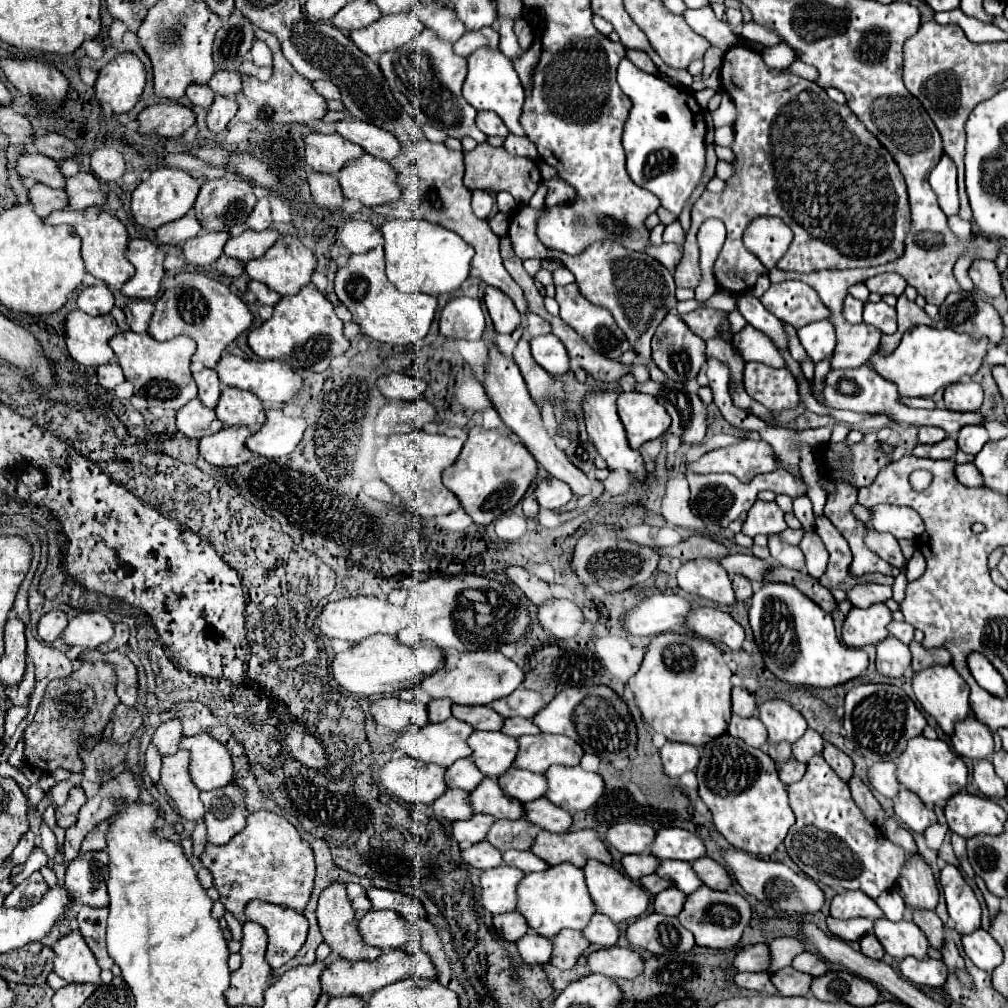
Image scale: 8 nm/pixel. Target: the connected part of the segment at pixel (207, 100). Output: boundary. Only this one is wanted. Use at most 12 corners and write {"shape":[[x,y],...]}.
{"shape":[[189,87],[193,107],[209,109],[215,95],[209,87]]}

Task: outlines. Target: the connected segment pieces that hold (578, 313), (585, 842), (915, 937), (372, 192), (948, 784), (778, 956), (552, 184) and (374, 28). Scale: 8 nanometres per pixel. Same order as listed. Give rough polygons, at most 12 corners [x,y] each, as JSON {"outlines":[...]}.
{"outlines":[[[577,285],[557,287],[561,319],[593,349],[619,359],[629,341]],[[593,829],[539,831],[531,853],[545,863],[605,865],[611,855]],[[881,917],[873,933],[899,961],[927,957],[929,943],[913,921]],[[369,153],[341,169],[347,199],[365,207],[403,195],[393,167]],[[913,737],[897,779],[925,805],[967,785],[967,765],[941,739]],[[777,937],[769,945],[767,973],[791,965],[803,951],[797,937]],[[547,179],[545,205],[563,205],[575,191],[563,179]],[[413,11],[381,17],[349,37],[365,55],[403,47],[423,23]]]}

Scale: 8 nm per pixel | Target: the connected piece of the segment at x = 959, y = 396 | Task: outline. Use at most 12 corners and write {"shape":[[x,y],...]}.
{"shape":[[975,381],[945,389],[945,409],[977,411],[983,389]]}

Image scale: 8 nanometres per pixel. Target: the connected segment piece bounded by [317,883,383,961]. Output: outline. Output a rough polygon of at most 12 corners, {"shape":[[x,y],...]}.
{"shape":[[345,885],[319,895],[323,943],[347,961],[375,961],[381,949],[357,933]]}

